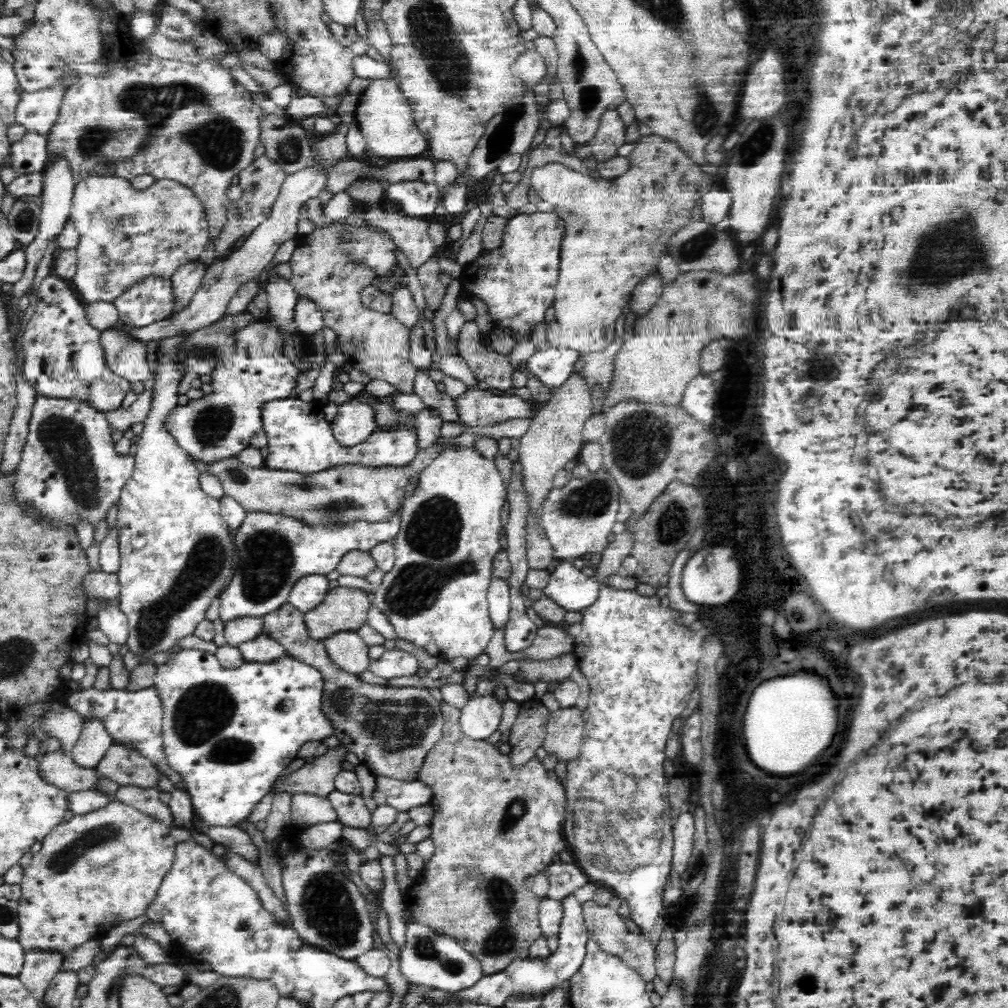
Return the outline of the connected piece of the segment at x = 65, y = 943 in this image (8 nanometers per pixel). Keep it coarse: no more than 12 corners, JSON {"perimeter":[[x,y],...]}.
{"perimeter":[[113,800],[23,870],[16,941],[62,958],[138,918],[171,826]]}

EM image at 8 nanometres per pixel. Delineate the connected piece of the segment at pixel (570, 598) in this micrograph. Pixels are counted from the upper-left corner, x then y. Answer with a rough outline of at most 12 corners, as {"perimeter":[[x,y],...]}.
{"perimeter":[[562,561],[542,594],[568,612],[598,598],[599,582]]}

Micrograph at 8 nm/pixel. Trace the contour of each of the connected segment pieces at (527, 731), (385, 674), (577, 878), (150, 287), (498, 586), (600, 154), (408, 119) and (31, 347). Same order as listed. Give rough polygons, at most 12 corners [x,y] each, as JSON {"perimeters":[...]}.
{"perimeters":[[[520,703],[509,732],[511,763],[524,766],[543,746],[549,712]],[[394,647],[367,669],[380,678],[414,676],[414,656]],[[575,862],[552,863],[543,872],[544,897],[560,901],[590,883]],[[150,276],[116,297],[121,322],[139,329],[172,315],[170,279]],[[492,574],[487,605],[494,631],[505,628],[511,609],[509,583]],[[617,109],[600,117],[594,138],[575,155],[584,162],[617,156],[626,129]],[[394,76],[363,90],[354,117],[380,159],[428,150]],[[64,279],[37,291],[22,381],[101,413],[130,384]]]}

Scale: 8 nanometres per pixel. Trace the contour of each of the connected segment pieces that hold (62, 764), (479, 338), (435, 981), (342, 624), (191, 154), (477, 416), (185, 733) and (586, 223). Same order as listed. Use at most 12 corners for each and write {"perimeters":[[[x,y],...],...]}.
{"perimeters":[[[42,751],[40,776],[69,793],[96,788],[96,770]],[[466,321],[457,354],[477,382],[489,389],[512,388],[508,356],[484,344],[476,322]],[[406,912],[400,971],[408,984],[458,992],[478,959]],[[337,586],[304,613],[313,640],[367,623],[372,596]],[[212,59],[78,74],[43,171],[187,186],[217,262],[262,112]],[[464,387],[452,399],[457,422],[485,429],[533,418],[532,398]],[[282,656],[158,665],[164,755],[236,827],[308,740],[324,678]],[[653,133],[532,172],[565,234],[548,347],[604,352],[713,188]]]}

